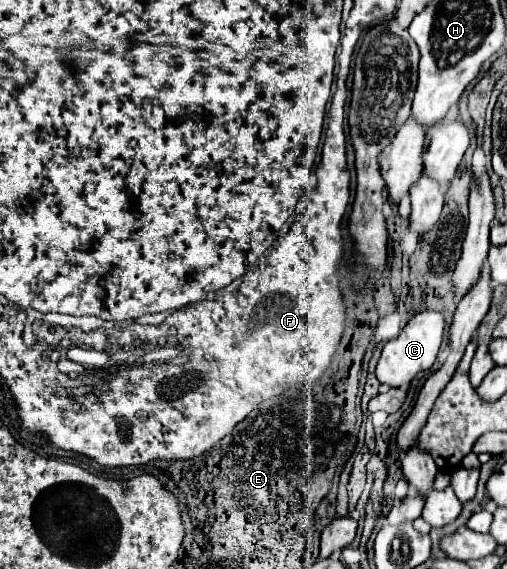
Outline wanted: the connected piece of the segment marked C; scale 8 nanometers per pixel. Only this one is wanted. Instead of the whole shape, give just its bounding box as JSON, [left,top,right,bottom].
[376,311,444,387]

